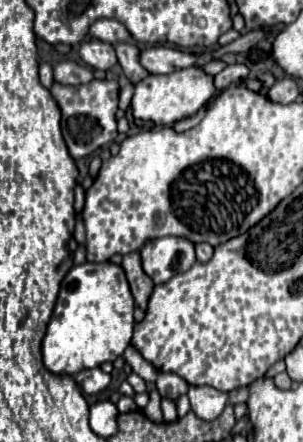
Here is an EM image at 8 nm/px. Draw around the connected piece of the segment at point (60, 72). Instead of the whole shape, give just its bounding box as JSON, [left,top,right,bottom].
[54,61,92,85]

